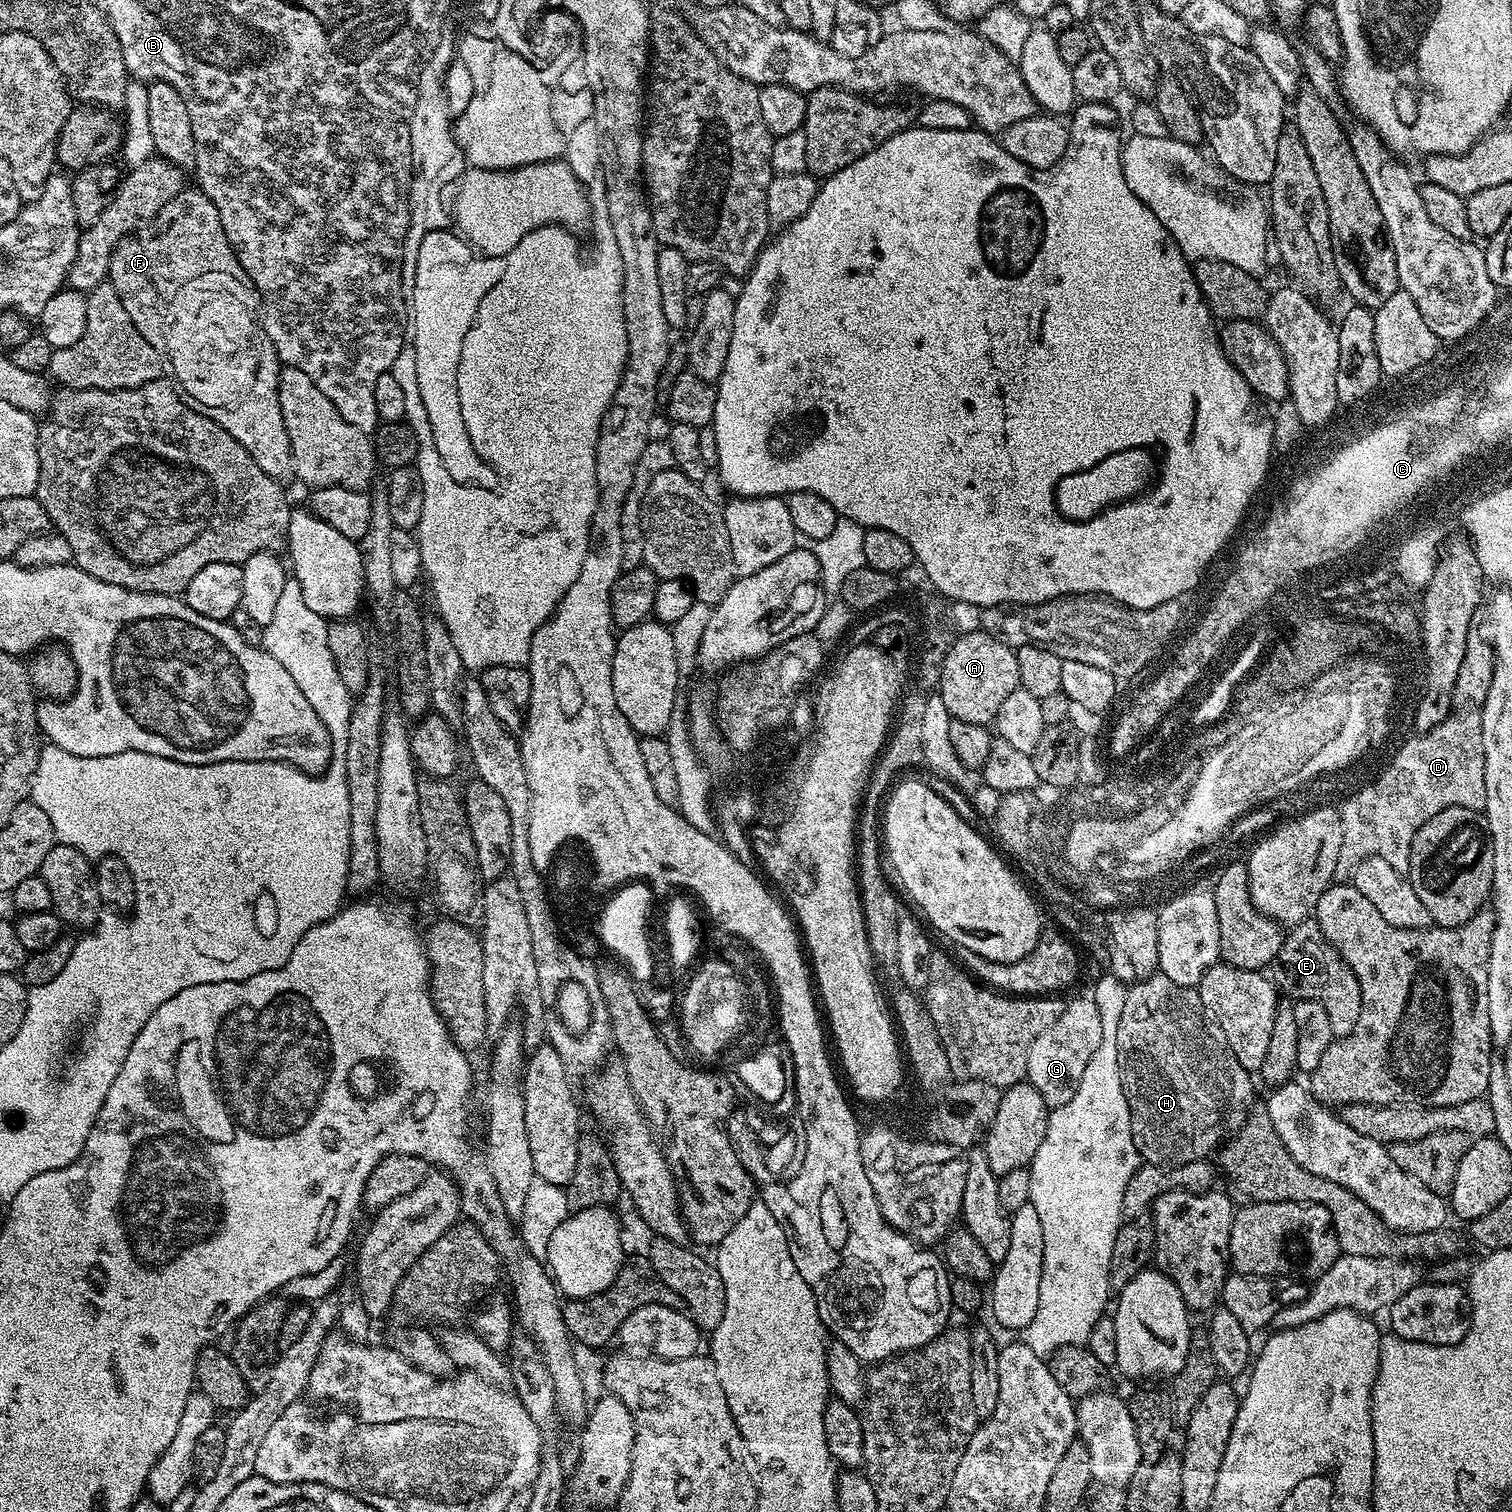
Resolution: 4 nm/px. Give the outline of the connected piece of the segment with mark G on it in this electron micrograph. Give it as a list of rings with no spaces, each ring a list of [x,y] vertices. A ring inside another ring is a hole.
[[[1091,995],[1080,996],[1077,1000],[1069,999],[1059,1023],[1036,1042],[1032,1059],[1026,1064],[1027,1083],[1042,1094],[1049,1109],[1066,1106],[1066,1102],[1074,1098],[1078,1082],[1082,1082],[1082,1070],[1086,1070],[1090,1058],[1094,1058],[1094,1050],[1098,1050],[1101,1042],[1102,1014],[1098,1014],[1095,999]]]

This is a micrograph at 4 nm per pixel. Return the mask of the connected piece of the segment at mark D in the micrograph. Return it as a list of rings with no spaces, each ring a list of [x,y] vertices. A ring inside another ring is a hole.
[[[1460,710],[1447,716],[1442,723],[1430,729],[1426,734],[1405,739],[1400,749],[1395,749],[1396,764],[1390,764],[1392,771],[1388,775],[1380,773],[1376,788],[1368,788],[1364,796],[1351,793],[1339,805],[1342,822],[1342,850],[1338,858],[1341,873],[1350,874],[1366,858],[1381,856],[1394,866],[1394,870],[1407,873],[1410,862],[1410,846],[1414,834],[1434,814],[1447,808],[1469,808],[1479,812],[1486,806],[1486,762],[1482,754],[1482,718],[1479,711]]]

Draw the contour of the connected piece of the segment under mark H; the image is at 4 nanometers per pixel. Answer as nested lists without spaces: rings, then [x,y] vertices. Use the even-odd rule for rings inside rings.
[[[1153,974],[1147,978],[1140,978],[1135,983],[1136,985],[1133,983],[1129,987],[1126,994],[1126,1006],[1122,1006],[1122,1018],[1118,1030],[1120,1077],[1124,1080],[1126,1102],[1130,1106],[1130,1130],[1134,1138],[1134,1146],[1143,1163],[1159,1164],[1165,1168],[1177,1168],[1195,1160],[1211,1157],[1229,1136],[1236,1135],[1236,1131],[1248,1121],[1248,1113],[1254,1108],[1254,1104],[1252,1104],[1253,1073],[1246,1071],[1242,1062],[1238,1062],[1238,1058],[1234,1058],[1234,1050],[1230,1050],[1230,1042],[1226,1042],[1226,1034],[1222,1034],[1222,1026],[1217,1024],[1210,1015],[1208,1007],[1202,1002],[1196,988],[1178,986],[1178,982],[1170,982],[1170,978],[1166,978],[1163,974]]]

